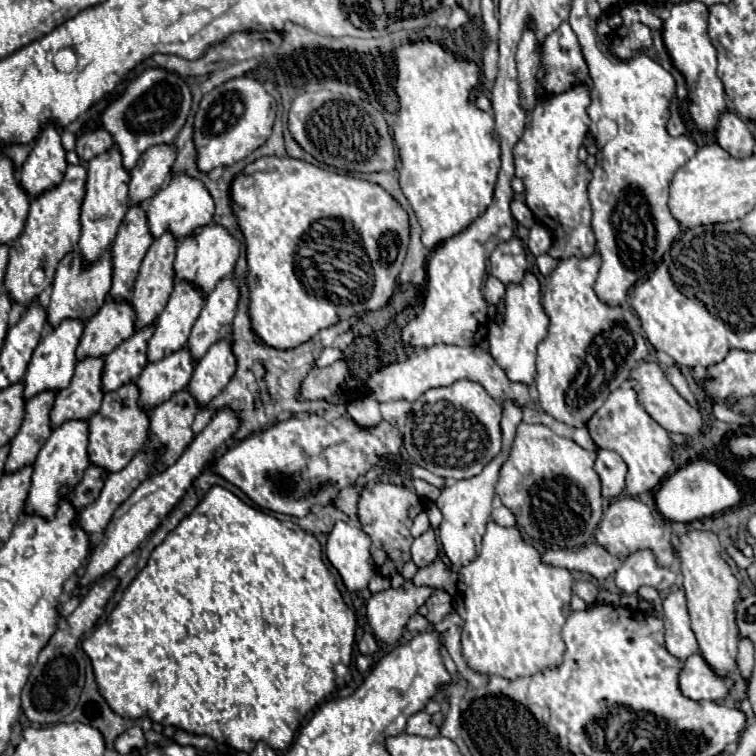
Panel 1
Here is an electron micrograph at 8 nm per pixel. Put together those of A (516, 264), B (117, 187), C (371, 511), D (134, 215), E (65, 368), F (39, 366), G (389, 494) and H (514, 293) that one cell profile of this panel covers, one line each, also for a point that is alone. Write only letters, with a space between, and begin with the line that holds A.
A
B
C G
D
E F
H

